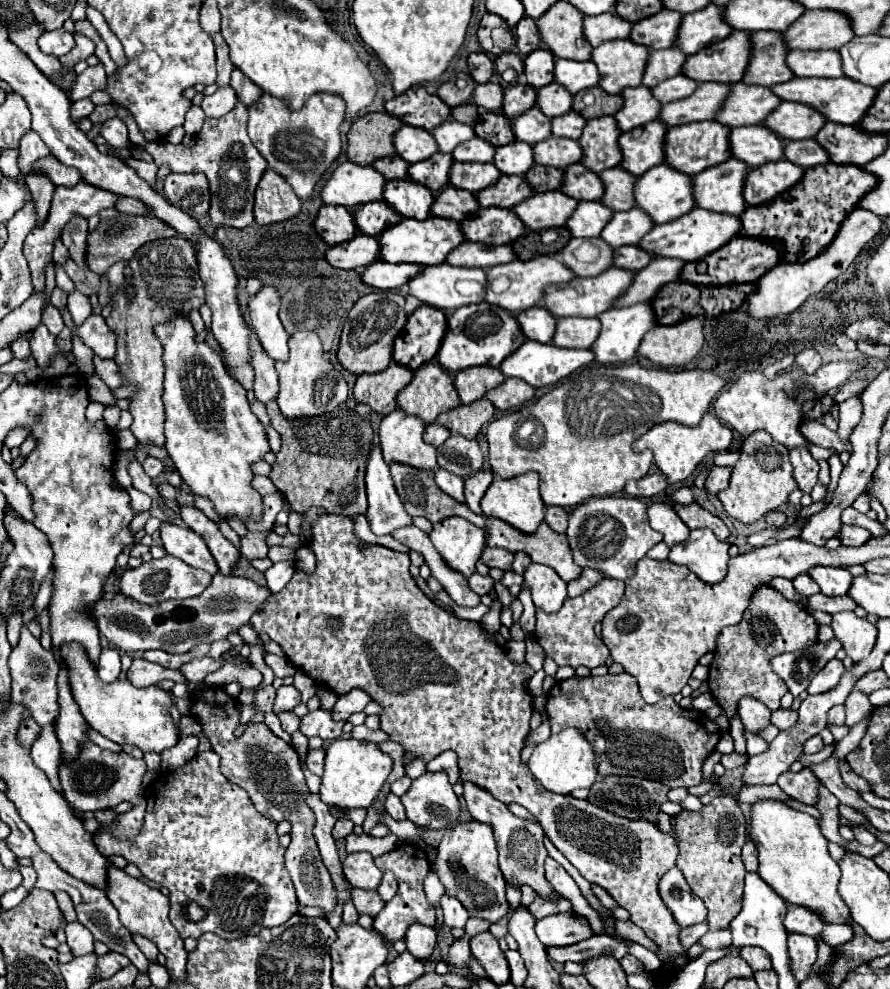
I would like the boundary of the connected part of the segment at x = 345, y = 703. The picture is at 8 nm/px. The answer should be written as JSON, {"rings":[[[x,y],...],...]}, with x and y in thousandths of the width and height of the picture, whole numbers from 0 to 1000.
{"rings":[[[398,697],[396,701],[380,705],[380,709],[378,709],[375,717],[373,717],[373,725],[375,725],[378,729],[391,729],[391,725],[393,725],[396,721],[409,719],[409,715],[411,715],[413,711],[416,711],[416,705],[413,705],[409,699]]]}

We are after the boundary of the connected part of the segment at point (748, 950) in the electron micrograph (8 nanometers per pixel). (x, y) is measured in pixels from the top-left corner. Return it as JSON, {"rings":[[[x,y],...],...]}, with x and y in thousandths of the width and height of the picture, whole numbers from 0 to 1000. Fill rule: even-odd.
{"rings":[[[834,958],[834,970],[845,978],[845,982],[867,980],[865,966],[856,958]]]}

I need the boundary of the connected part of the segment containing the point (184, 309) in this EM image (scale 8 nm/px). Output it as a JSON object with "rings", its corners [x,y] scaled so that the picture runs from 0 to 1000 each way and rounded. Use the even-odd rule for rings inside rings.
{"rings":[[[204,240],[175,242],[164,246],[146,262],[144,270],[148,272],[148,286],[153,290],[153,300],[144,302],[139,298],[139,288],[130,298],[130,308],[119,323],[119,329],[133,341],[130,369],[137,379],[137,389],[153,387],[155,395],[146,401],[144,416],[151,422],[146,430],[148,440],[160,450],[184,452],[184,410],[182,410],[182,387],[184,387],[184,367],[182,367],[182,349],[175,343],[171,331],[184,327],[198,319],[211,319],[216,312],[222,312],[229,306],[229,288],[222,278],[220,252],[216,246]]]}

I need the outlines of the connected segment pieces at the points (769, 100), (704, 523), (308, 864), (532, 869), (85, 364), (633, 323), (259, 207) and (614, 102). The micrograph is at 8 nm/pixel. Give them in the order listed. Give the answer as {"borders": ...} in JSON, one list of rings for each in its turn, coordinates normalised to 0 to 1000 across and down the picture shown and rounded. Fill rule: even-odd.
{"borders":[[[[825,84],[802,116],[802,122],[816,128],[852,126],[863,118],[863,114],[867,114],[867,110],[872,110],[872,106],[876,106],[876,100],[863,88]]],[[[784,509],[778,511],[762,511],[757,513],[757,517],[762,519],[762,523],[775,533],[775,535],[784,535],[784,533],[796,533],[802,537],[802,541],[809,547],[816,547],[820,543],[820,535],[813,531],[813,527],[804,521],[800,521],[798,517],[789,515]]],[[[234,695],[216,709],[216,723],[225,729],[229,743],[238,751],[238,757],[247,763],[249,784],[258,792],[276,798],[292,822],[310,832],[317,828],[324,828],[328,832],[328,850],[321,858],[321,879],[330,891],[335,913],[346,917],[360,917],[366,925],[371,925],[373,917],[378,917],[378,899],[369,879],[360,869],[360,860],[351,844],[353,824],[342,810],[346,806],[346,796],[333,759],[324,751],[312,747],[297,731],[279,733],[272,745],[263,745],[270,723],[265,719],[263,707],[254,699],[249,699],[249,695]]],[[[521,792],[521,808],[526,814],[528,824],[535,830],[546,830],[555,836],[555,846],[560,854],[560,869],[562,869],[562,879],[566,883],[569,893],[575,893],[575,897],[584,899],[587,895],[598,897],[609,909],[629,909],[631,905],[625,903],[625,899],[613,891],[611,887],[611,869],[616,867],[613,856],[611,856],[611,840],[604,832],[584,828],[573,822],[573,818],[555,808],[546,798],[539,798],[533,792]]],[[[84,339],[81,340],[81,357],[84,361],[84,369],[90,377],[101,381],[106,378],[106,369],[103,361],[106,356],[92,347],[92,344]]],[[[715,306],[708,310],[699,310],[699,312],[688,310],[679,314],[679,319],[672,319],[672,325],[676,327],[676,333],[674,333],[670,347],[663,351],[672,367],[701,367],[710,363],[717,355],[721,341],[737,329],[737,321],[735,321],[730,306]]],[[[303,169],[297,173],[285,199],[285,221],[290,228],[321,223],[337,213],[337,201],[333,199],[328,189],[317,177],[303,173]]],[[[665,88],[661,92],[652,92],[645,96],[643,112],[652,114],[656,120],[667,120],[676,116],[692,116],[692,112],[699,108],[697,96],[683,96],[674,88]]]]}

